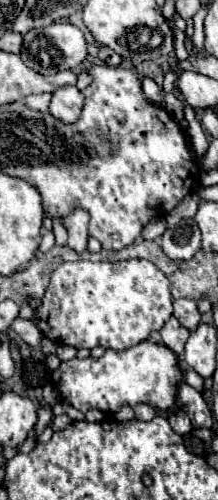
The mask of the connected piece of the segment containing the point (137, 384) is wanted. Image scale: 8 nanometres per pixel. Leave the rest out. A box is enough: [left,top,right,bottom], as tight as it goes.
[51,339,183,413]

